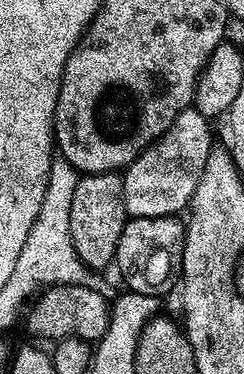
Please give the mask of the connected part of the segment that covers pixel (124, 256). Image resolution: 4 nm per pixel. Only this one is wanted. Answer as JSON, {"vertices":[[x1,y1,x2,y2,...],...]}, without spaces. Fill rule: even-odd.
{"vertices":[[138,216,124,225,114,264,120,267,131,291,159,297,160,292,170,291,175,284,177,287,182,272,186,235,185,225,178,221,176,216]]}

